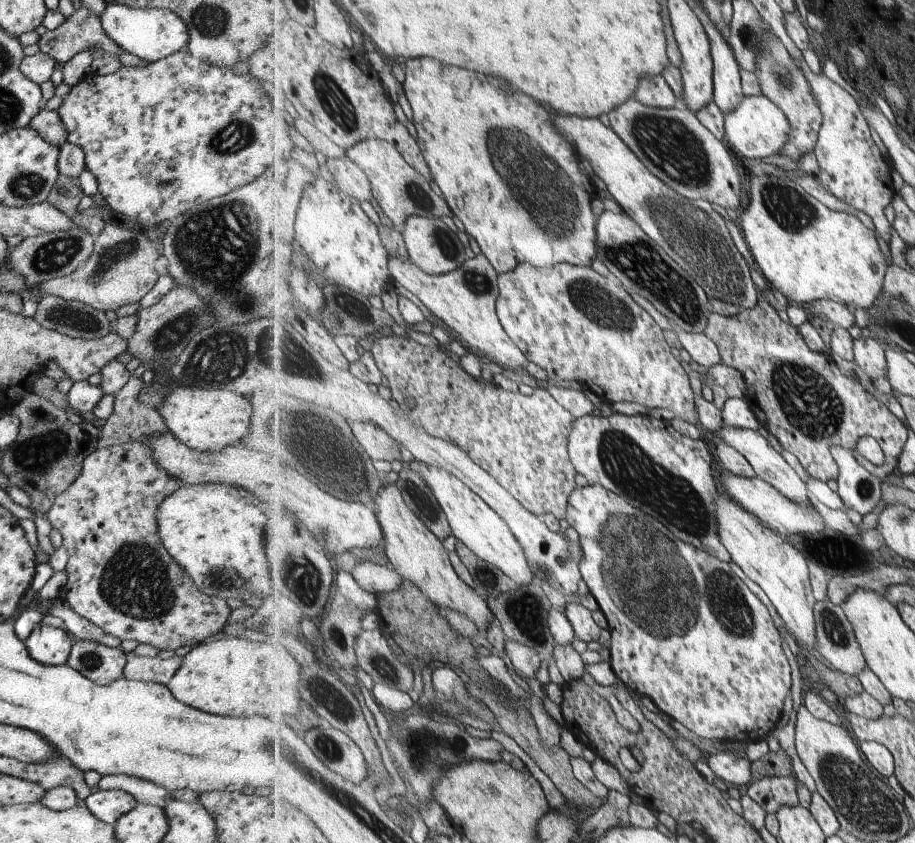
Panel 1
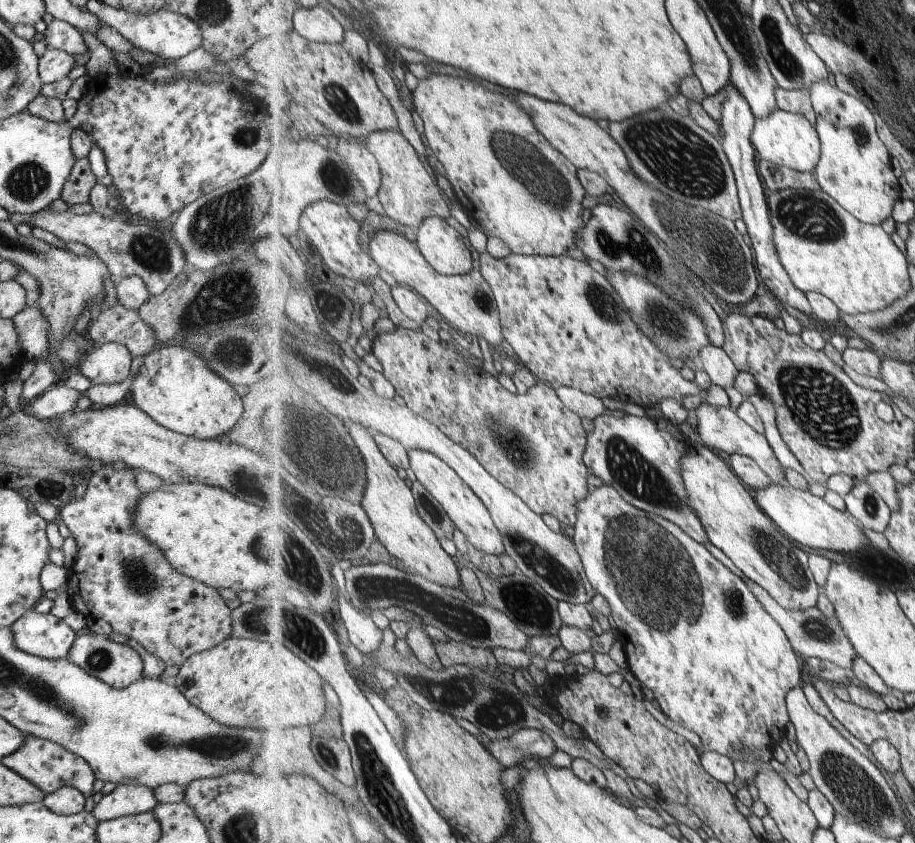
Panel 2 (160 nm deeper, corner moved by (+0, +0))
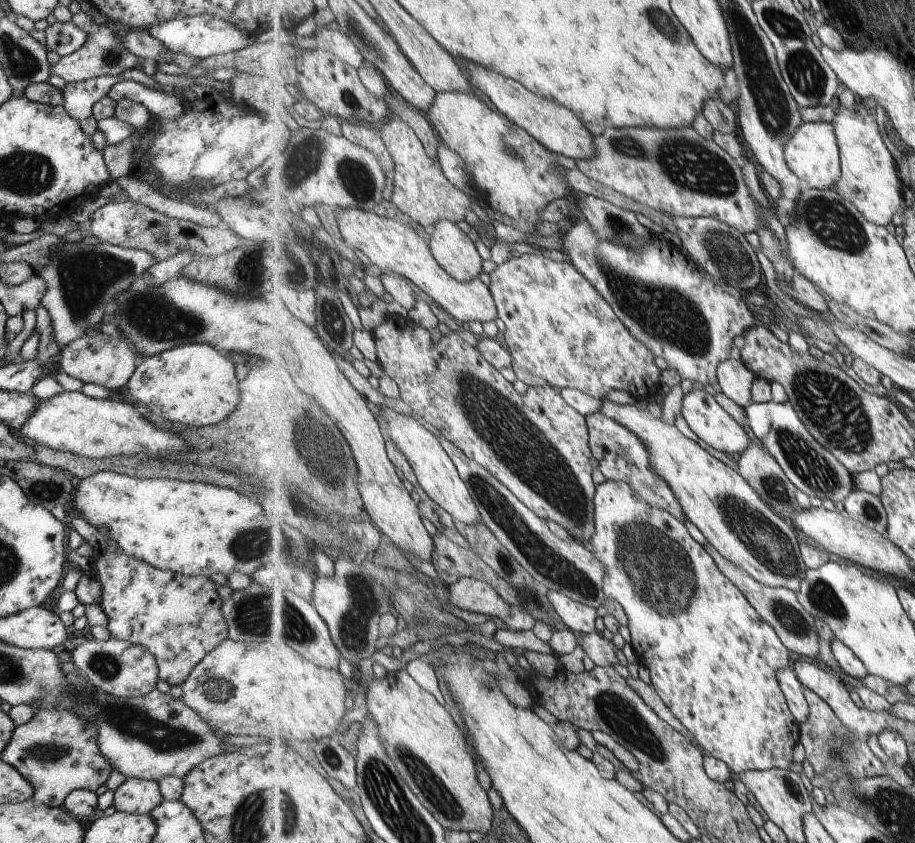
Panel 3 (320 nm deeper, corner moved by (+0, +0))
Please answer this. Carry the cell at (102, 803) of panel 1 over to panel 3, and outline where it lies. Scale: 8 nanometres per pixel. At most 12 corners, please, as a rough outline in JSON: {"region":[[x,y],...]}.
{"region":[[125,779],[116,811],[147,815],[163,800],[158,783]]}

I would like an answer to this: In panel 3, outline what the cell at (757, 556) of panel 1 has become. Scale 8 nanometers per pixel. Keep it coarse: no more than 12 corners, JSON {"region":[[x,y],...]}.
{"region":[[600,399],[727,560],[797,592],[801,536],[701,442]]}

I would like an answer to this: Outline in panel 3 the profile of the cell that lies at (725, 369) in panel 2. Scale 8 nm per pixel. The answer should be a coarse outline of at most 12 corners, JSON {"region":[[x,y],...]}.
{"region":[[743,360],[718,368],[723,393],[743,409],[755,403],[756,377]]}

